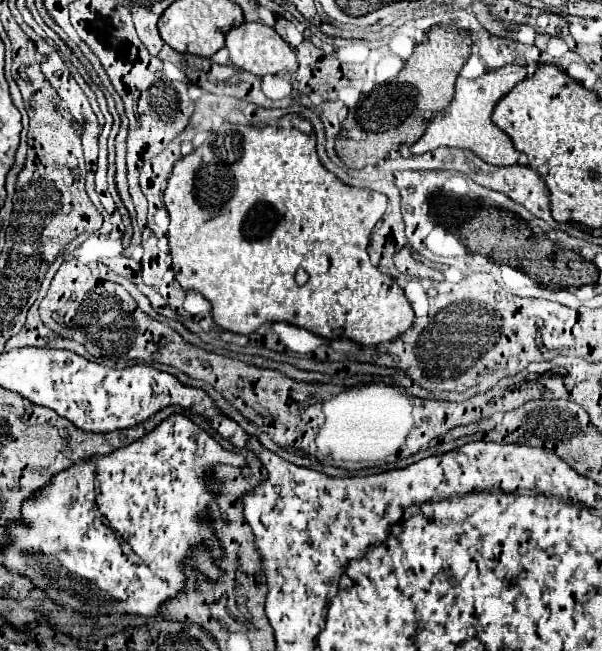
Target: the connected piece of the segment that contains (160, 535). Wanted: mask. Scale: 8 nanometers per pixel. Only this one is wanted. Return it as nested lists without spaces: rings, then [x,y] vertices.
[[[171,416],[141,440],[119,448],[119,452],[115,450],[97,460],[83,460],[59,472],[35,498],[25,500],[23,524],[9,524],[13,544],[5,550],[5,564],[31,578],[35,586],[45,588],[57,604],[71,604],[77,610],[91,610],[93,614],[137,612],[151,616],[161,608],[163,600],[183,588],[185,576],[179,566],[191,546],[207,542],[209,552],[199,552],[191,564],[209,578],[221,574],[213,564],[213,556],[221,556],[221,544],[211,534],[207,518],[199,520],[207,504],[217,498],[205,488],[207,472],[217,464],[245,466],[245,458],[223,450],[187,416]]]

